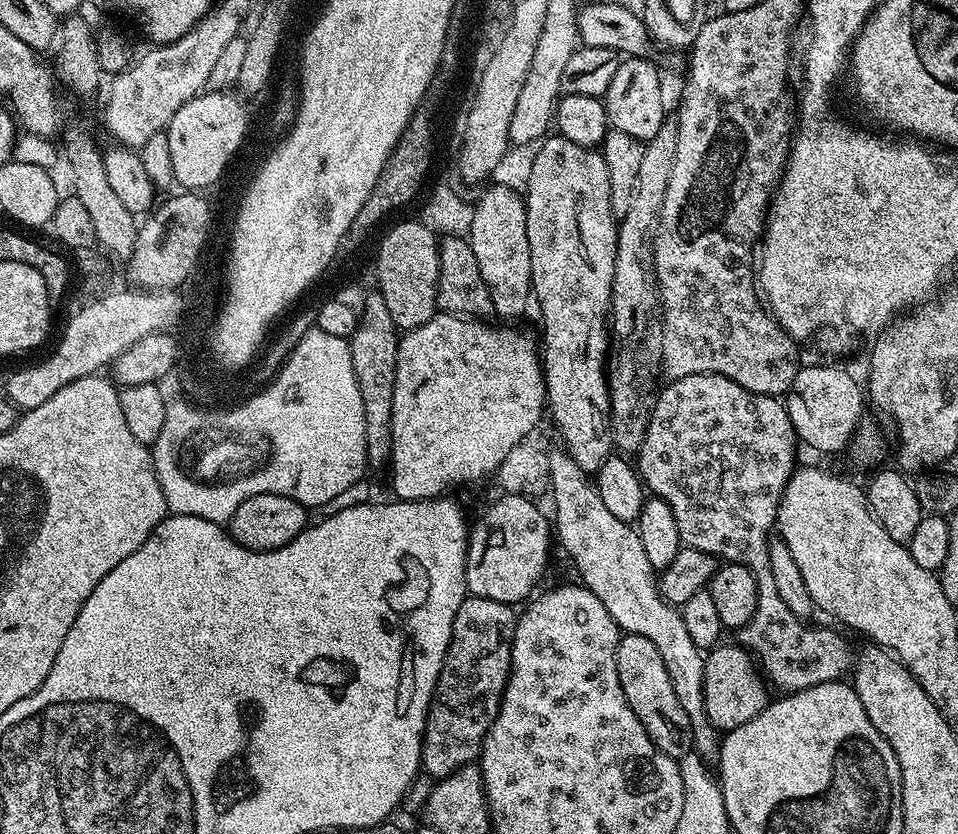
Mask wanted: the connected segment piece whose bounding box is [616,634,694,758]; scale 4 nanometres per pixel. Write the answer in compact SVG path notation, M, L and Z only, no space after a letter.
M621 635L616 651L618 678L622 682L622 690L626 694L626 702L634 714L638 714L638 722L650 734L656 751L667 756L679 758L693 751L692 727L682 702L674 690L674 682L670 682L670 674L666 670L666 662L662 662L662 654L658 654L658 646L645 636Z

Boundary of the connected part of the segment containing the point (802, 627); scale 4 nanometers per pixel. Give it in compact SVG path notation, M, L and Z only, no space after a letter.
M707 372L706 374L690 374L686 378L678 378L671 382L665 383L665 388L659 389L658 395L655 397L648 426L646 428L646 438L642 440L642 446L638 455L635 457L634 464L640 473L641 480L644 481L647 491L652 496L662 498L670 510L674 510L674 522L678 522L678 534L680 535L681 545L689 548L697 548L715 556L717 558L727 558L731 563L741 564L750 569L756 579L758 586L758 606L754 610L754 618L750 618L747 626L739 629L738 643L741 648L747 648L753 657L758 661L758 667L766 677L767 683L773 689L781 688L781 693L801 692L810 686L818 686L825 684L831 680L843 681L844 676L853 671L854 668L854 648L848 645L848 640L844 636L839 636L832 628L819 628L816 624L808 624L805 617L794 614L794 610L790 610L790 606L786 606L785 599L782 594L778 594L776 583L774 583L774 574L770 571L770 554L768 553L768 542L770 533L776 524L776 511L780 505L782 494L788 485L788 479L798 467L796 461L796 448L798 449L798 441L796 439L796 431L790 422L790 414L788 413L788 405L779 396L767 396L766 394L756 394L750 390L746 390L742 386L738 386L738 382L734 382L730 378L722 374L714 374Z

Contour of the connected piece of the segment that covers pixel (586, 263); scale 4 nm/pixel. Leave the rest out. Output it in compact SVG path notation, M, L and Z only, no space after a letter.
M552 134L539 145L534 166L531 167L530 180L524 196L526 206L526 238L530 242L530 270L532 271L532 295L534 304L540 307L540 316L544 319L544 340L542 336L542 367L544 370L544 391L546 408L560 427L560 440L563 450L587 474L594 474L614 452L612 439L612 411L610 410L610 394L606 361L610 356L610 324L606 317L612 307L612 283L614 282L614 262L616 261L617 217L612 214L610 206L610 174L606 174L606 162L596 148L578 146L578 142L570 142L565 136Z

